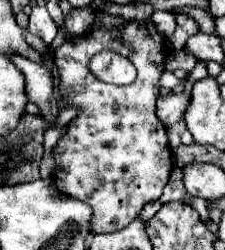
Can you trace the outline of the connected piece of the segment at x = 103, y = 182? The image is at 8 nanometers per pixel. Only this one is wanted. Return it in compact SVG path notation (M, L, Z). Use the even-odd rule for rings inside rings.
M151 20L143 22L129 22L121 30L103 30L101 40L97 40L97 28L85 32L83 36L77 36L73 40L65 40L61 46L53 48L53 64L59 70L59 90L61 100L69 106L81 110L79 116L75 116L67 128L63 138L53 148L55 156L55 186L57 190L63 190L63 194L71 198L79 198L81 202L87 202L93 208L91 216L91 234L95 232L117 232L125 228L129 222L133 222L141 208L151 202L159 200L173 162L171 162L171 148L167 142L167 128L159 122L155 114L155 102L159 98L159 78L165 72L165 36L159 34L155 24ZM101 50L113 50L133 62L137 68L137 78L127 88L117 88L113 84L99 82L95 76L91 76L87 64L89 58L95 52Z

